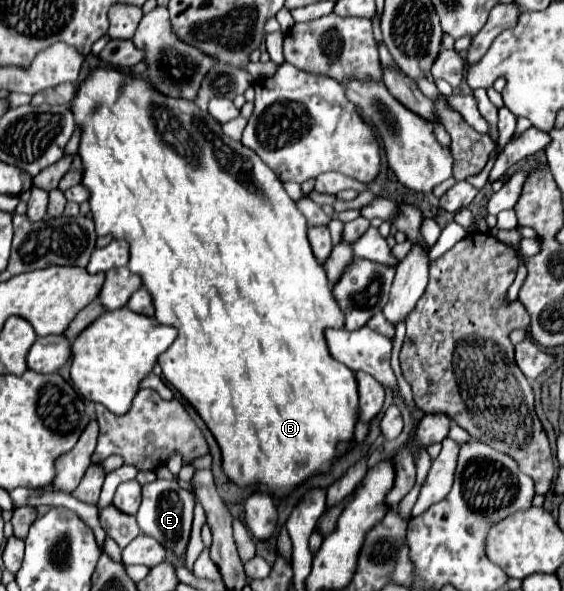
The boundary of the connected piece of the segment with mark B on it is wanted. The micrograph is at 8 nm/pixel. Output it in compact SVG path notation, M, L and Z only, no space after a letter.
M94 68L86 80L80 82L72 102L68 104L72 108L72 114L76 118L76 128L80 128L80 146L78 156L84 164L82 180L80 184L88 188L90 192L90 212L96 224L96 234L106 236L112 234L116 240L126 240L130 244L130 262L128 268L134 274L142 276L144 286L154 298L156 306L156 320L160 324L168 324L178 328L178 338L166 350L160 354L158 364L162 368L164 378L180 390L180 394L198 410L210 432L220 444L222 450L222 468L224 474L236 482L238 486L248 484L266 484L270 492L274 494L288 494L296 484L304 482L314 472L326 472L336 460L336 442L350 440L354 434L356 424L356 410L358 410L358 390L356 390L356 378L354 372L336 362L326 346L324 330L328 326L338 328L344 326L344 316L332 298L332 290L328 286L328 278L324 274L324 268L316 262L312 248L306 238L306 218L300 210L296 210L296 204L292 198L288 198L282 182L248 150L242 142L228 138L222 132L222 126L210 118L208 112L200 110L196 102L188 102L186 98L168 98L160 94L146 78L126 74L120 70L108 70L108 68Z

